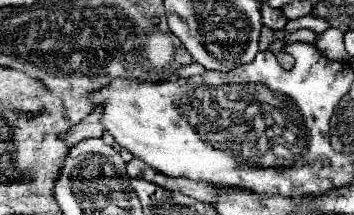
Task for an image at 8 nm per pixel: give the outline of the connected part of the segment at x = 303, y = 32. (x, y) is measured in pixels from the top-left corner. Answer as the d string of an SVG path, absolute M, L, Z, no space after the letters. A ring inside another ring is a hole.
M299 28L299 30L293 32L293 34L285 34L283 40L285 40L285 44L287 44L287 42L297 42L297 40L301 40L301 42L313 42L313 44L315 44L317 34L315 34L313 30L309 30L309 28Z

